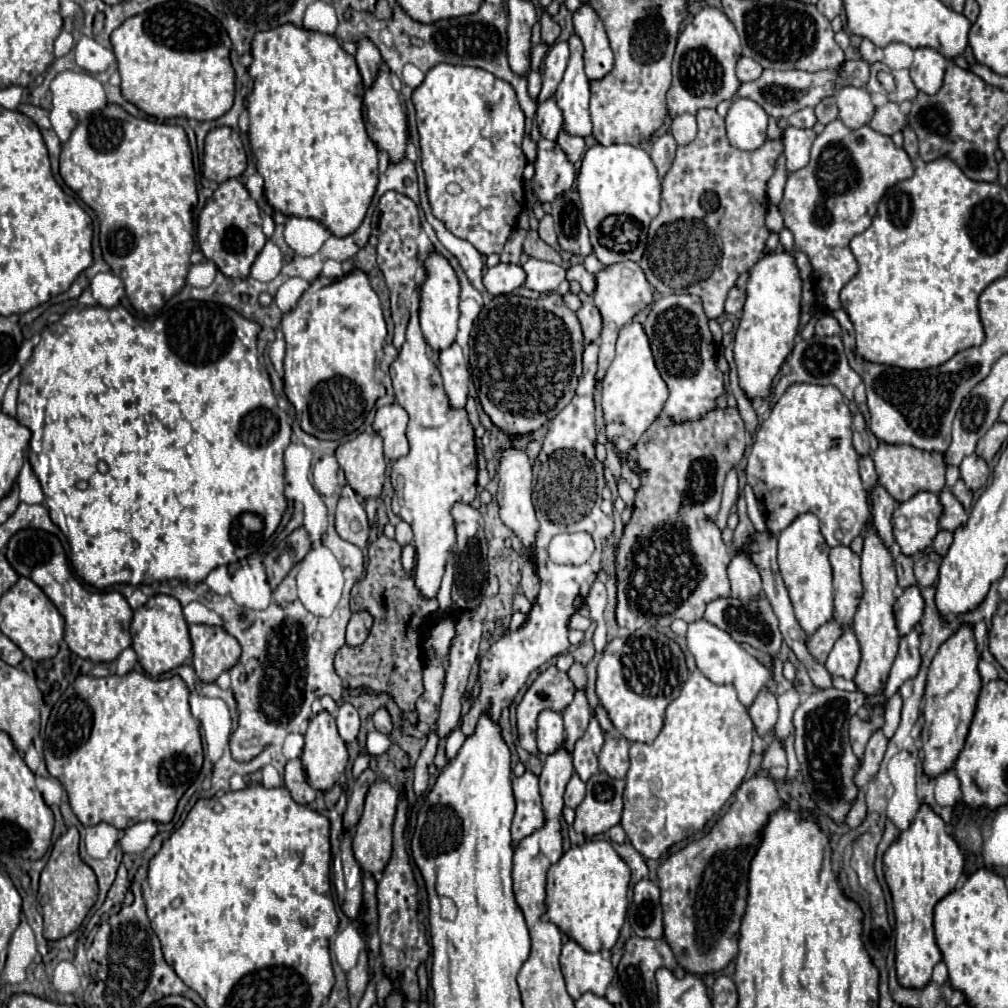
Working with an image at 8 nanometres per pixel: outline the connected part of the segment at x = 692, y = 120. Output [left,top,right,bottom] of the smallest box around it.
[670,114,696,146]

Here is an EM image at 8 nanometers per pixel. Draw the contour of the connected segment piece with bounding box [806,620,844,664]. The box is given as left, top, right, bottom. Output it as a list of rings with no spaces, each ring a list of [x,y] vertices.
[[[830,620],[830,622],[824,624],[822,628],[818,628],[818,630],[808,638],[808,642],[806,642],[808,652],[812,654],[812,658],[814,658],[816,662],[824,664],[826,658],[828,658],[830,648],[834,646],[834,642],[838,640],[838,636],[840,636],[842,632],[844,632],[844,628],[842,628],[838,622],[834,622],[834,620]]]

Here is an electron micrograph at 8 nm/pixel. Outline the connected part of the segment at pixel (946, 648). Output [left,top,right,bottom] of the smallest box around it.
[922,624,982,778]

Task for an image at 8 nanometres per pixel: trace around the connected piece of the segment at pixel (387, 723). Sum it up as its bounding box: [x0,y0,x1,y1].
[372,706,392,734]

